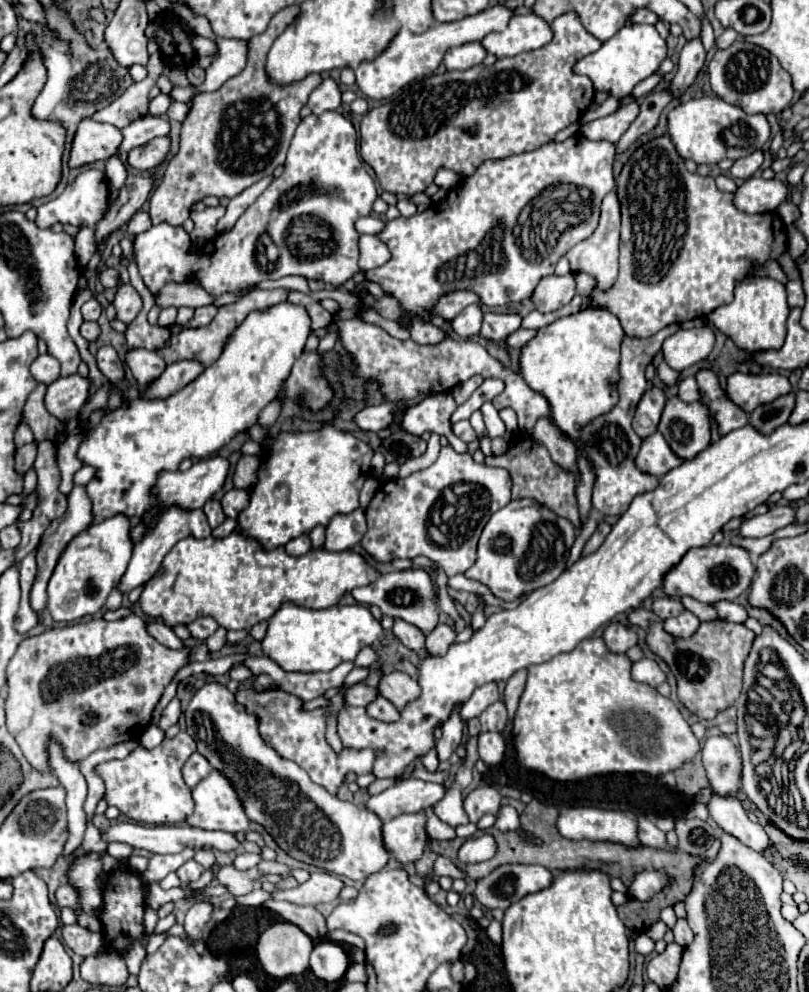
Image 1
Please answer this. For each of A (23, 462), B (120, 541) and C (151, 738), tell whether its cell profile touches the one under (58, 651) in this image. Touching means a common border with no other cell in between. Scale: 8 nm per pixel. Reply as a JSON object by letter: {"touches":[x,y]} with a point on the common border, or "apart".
{"A":"apart","B":{"touches":[79,620]},"C":{"touches":[143,732]}}

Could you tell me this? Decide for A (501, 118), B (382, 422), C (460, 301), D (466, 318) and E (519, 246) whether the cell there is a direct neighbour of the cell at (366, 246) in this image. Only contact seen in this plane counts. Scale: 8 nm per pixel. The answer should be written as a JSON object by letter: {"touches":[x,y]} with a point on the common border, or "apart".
{"A":"apart","B":"apart","C":"apart","D":"apart","E":{"touches":[387,248]}}

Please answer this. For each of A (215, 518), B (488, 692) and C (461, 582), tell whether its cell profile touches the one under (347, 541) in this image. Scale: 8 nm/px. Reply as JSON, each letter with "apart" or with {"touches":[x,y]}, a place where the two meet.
{"A":"apart","B":"apart","C":"apart"}

